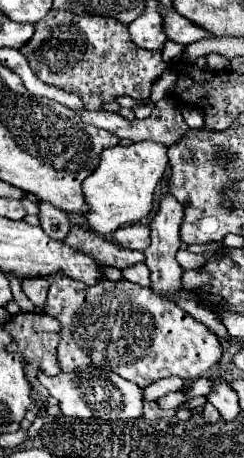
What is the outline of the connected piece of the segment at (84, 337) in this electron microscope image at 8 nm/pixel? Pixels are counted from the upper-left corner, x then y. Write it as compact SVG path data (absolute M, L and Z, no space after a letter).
M66 275L48 279L50 293L44 311L60 321L58 361L62 371L76 367L104 367L136 383L140 389L150 383L178 375L184 381L204 377L222 357L218 337L192 315L174 303L162 303L150 289L130 281L108 281L86 287Z

